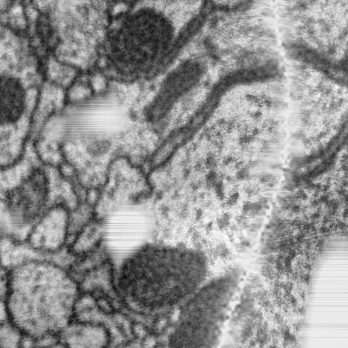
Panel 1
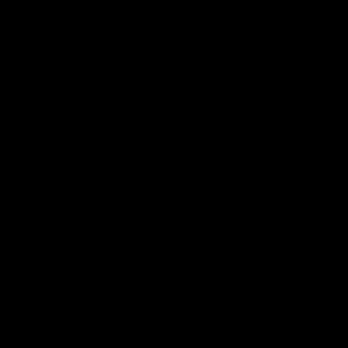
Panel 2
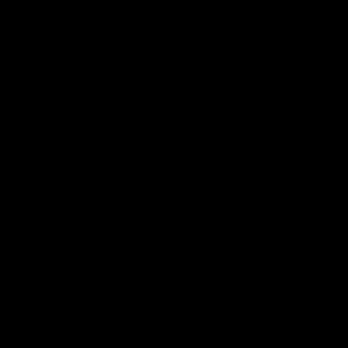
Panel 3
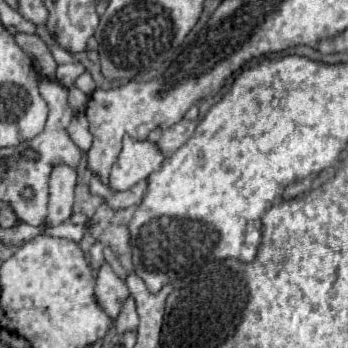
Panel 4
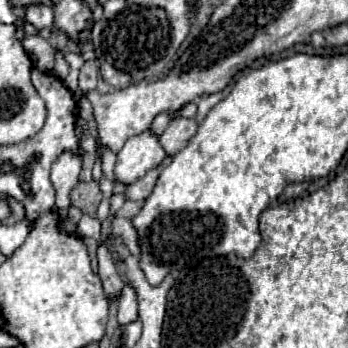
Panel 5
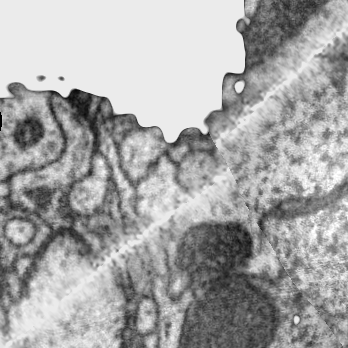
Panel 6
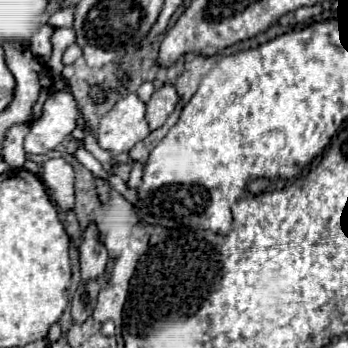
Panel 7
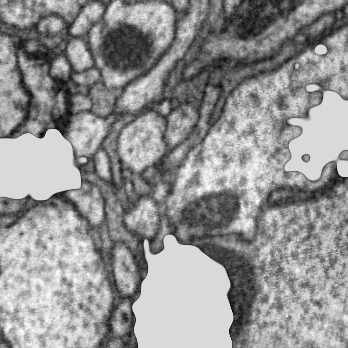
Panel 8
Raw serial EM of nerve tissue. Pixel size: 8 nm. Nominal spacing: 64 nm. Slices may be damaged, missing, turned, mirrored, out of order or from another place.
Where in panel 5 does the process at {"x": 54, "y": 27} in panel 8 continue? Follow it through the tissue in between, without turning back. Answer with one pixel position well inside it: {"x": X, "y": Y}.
{"x": 40, "y": 16}

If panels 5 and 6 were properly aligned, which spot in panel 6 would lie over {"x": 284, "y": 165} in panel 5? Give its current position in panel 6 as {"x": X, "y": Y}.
{"x": 290, "y": 177}

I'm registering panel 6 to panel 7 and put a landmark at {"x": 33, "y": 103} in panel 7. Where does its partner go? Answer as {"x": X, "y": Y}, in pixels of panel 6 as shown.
{"x": 77, "y": 154}

